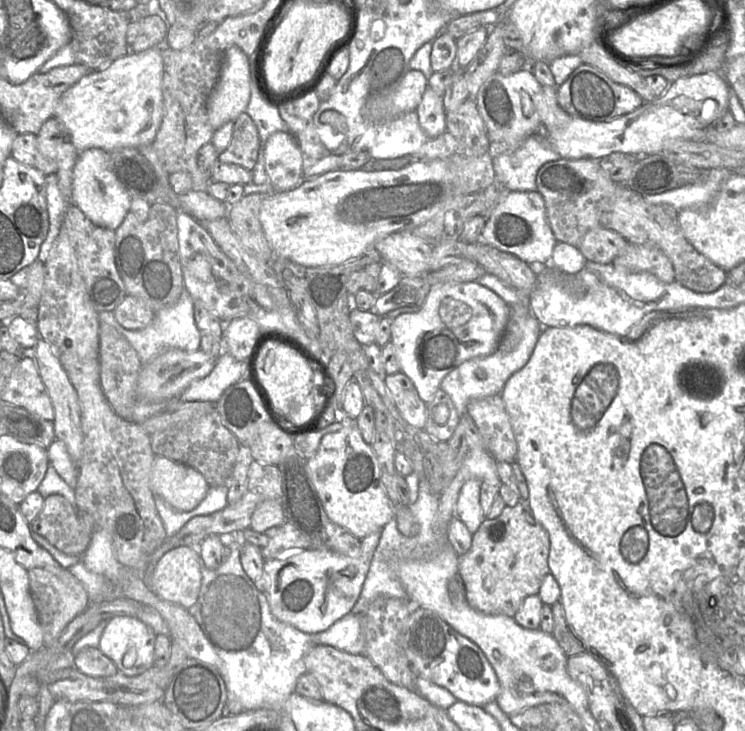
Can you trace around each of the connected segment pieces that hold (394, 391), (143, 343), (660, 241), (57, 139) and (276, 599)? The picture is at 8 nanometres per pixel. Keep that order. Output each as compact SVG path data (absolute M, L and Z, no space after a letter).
M399 371L387 375L384 382L401 417L416 428L424 428L427 404L420 398L412 380Z
M186 290L174 304L158 311L153 322L143 329L125 329L117 322L113 312L98 312L98 320L99 324L108 324L115 328L127 340L138 353L143 365L169 349L181 349L187 352L200 349L201 331L195 322L194 301Z
M559 159L537 172L536 191L543 197L548 223L557 241L579 247L585 234L596 228L620 233L632 244L654 246L672 262L675 281L700 293L710 293L726 283L726 272L699 253L684 237L677 211L665 204L649 204L642 195L611 180L599 160Z
M53 117L47 120L36 135L41 153L53 160L58 170L72 170L79 153L64 124Z
M380 532L362 538L360 552L356 556L307 549L286 559L266 560L265 594L272 614L279 621L310 635L328 630L350 614L361 594Z

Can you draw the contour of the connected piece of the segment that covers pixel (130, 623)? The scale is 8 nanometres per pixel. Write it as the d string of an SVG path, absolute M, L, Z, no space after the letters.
M117 615L105 621L98 649L111 659L118 670L137 676L154 665L156 635L138 617Z

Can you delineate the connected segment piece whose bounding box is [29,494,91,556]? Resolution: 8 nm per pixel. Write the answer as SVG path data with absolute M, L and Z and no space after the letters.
M52 494L45 497L41 512L29 524L32 532L43 536L65 554L81 556L90 543L91 531L84 528L71 502L61 495Z

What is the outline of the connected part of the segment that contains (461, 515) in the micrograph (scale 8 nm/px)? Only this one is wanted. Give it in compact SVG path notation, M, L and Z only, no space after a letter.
M471 479L460 489L455 505L455 518L463 521L472 533L475 533L486 519L481 505L480 494L483 481Z

